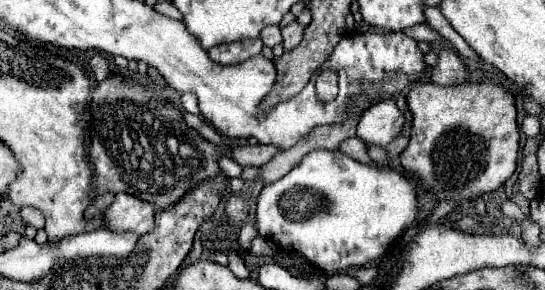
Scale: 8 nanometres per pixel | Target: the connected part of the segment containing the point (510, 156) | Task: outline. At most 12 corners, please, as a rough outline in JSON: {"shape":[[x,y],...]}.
{"shape":[[414,84],[400,162],[438,202],[514,174],[514,98]]}

